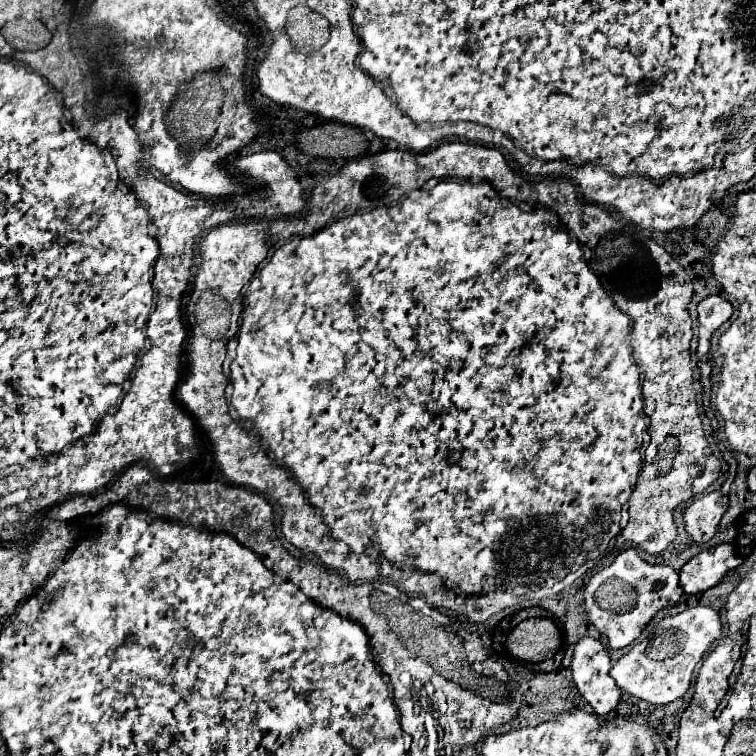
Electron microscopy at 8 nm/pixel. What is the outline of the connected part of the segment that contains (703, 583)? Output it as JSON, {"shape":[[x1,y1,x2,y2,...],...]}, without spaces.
{"shape":[[719,544,711,550,703,550,693,556,679,572,679,580,685,594,699,594,715,586,729,570,737,568,741,558,731,544]]}

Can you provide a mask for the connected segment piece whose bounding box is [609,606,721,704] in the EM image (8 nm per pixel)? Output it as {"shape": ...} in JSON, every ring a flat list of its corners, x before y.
{"shape":[[691,606,675,616,659,620,659,632,645,642,635,644,625,656,621,656,613,668,611,678,617,686,641,700,651,704,671,704,679,700,691,684,691,674,701,660,703,652,711,646,713,640,721,636,719,614,709,606]]}

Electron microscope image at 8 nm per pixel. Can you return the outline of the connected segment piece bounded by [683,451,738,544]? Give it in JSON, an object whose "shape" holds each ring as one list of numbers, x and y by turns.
{"shape":[[728,451,723,453,723,458,729,465,728,477,719,490,709,492,697,500,693,500,685,510,683,510,683,522,687,534,697,542,703,544,713,538,717,524,721,516,727,510,727,489,731,489,731,484,737,474,737,462]]}

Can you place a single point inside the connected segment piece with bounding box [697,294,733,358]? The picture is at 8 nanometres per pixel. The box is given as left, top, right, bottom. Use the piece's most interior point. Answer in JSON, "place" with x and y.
{"place":[713,311]}

